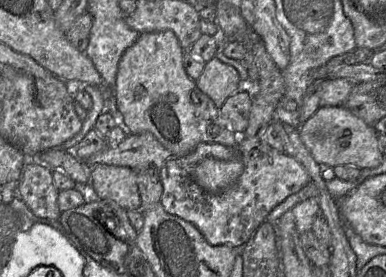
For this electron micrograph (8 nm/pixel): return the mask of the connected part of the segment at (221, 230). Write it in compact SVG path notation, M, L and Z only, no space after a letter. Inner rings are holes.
M244 133L239 136L235 148L219 143L200 143L184 156L167 159L159 173L163 186L160 204L165 211L192 223L213 246L226 244L242 248L274 207L310 184L307 171L293 157L273 149L258 137L246 137ZM235 157L242 160L244 171L225 191L209 193L194 180L193 170L205 158L227 161Z

